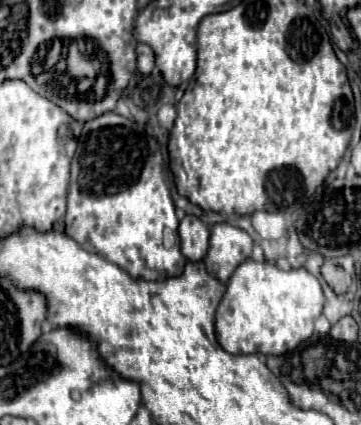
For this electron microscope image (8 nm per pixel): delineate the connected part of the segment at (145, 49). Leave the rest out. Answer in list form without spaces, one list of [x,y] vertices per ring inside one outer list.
[[[137,44],[137,70],[141,74],[151,74],[153,66],[155,66],[153,50],[147,44]]]

